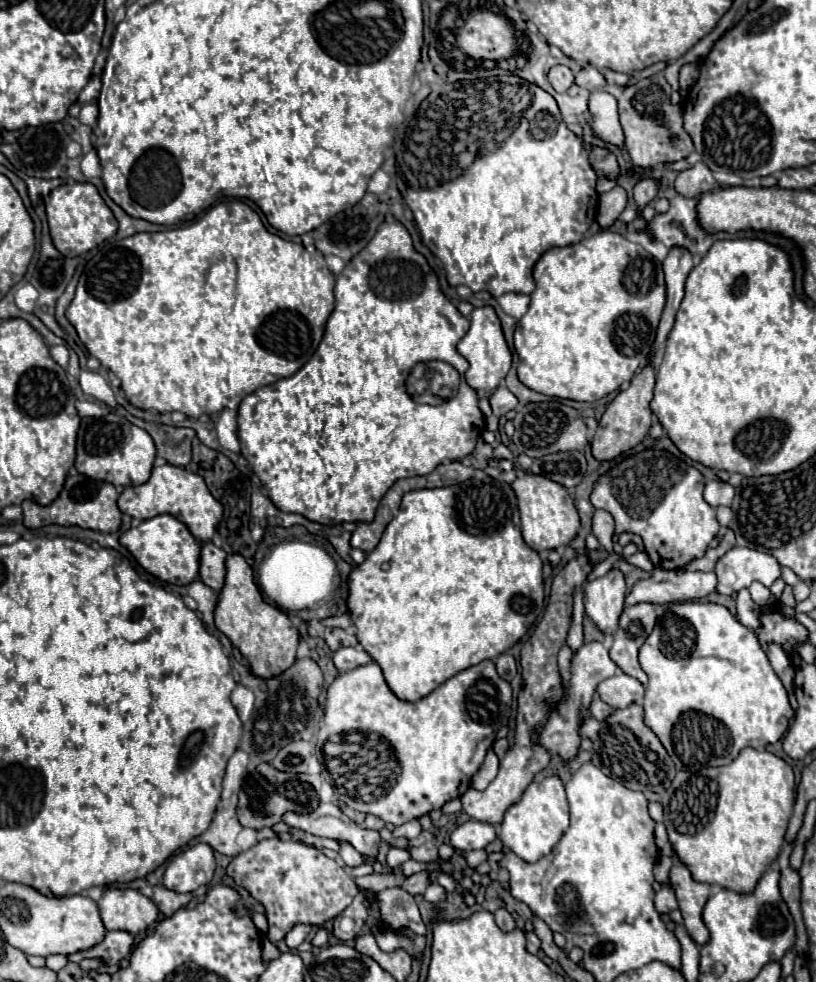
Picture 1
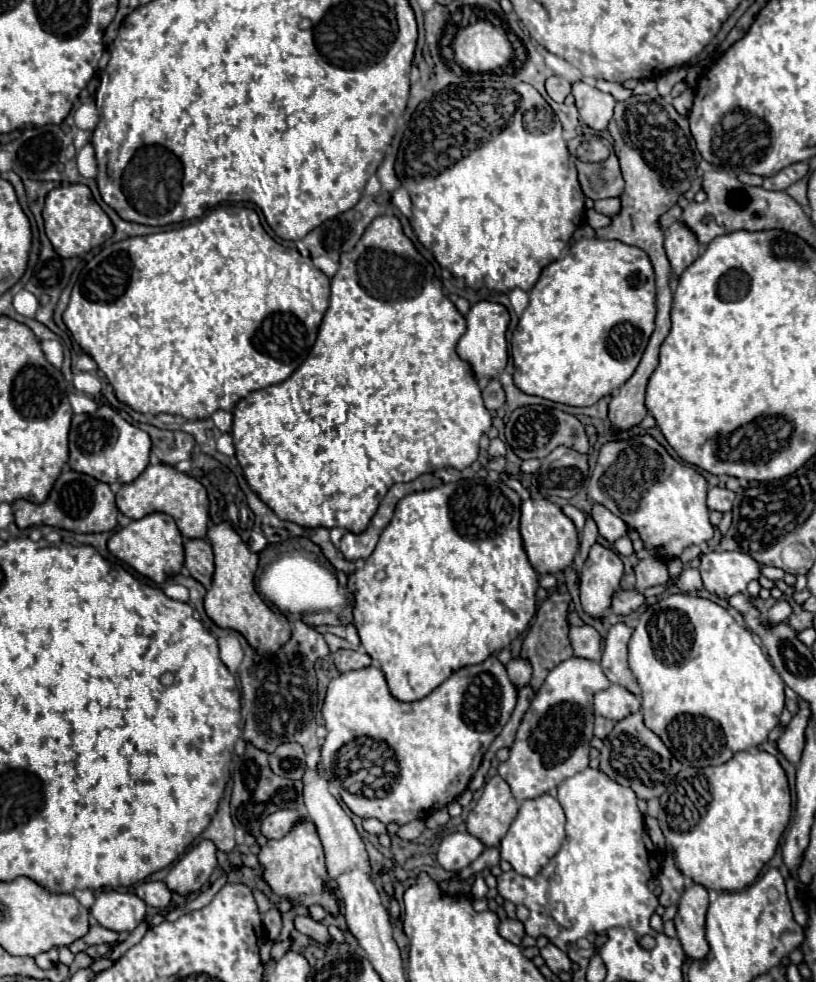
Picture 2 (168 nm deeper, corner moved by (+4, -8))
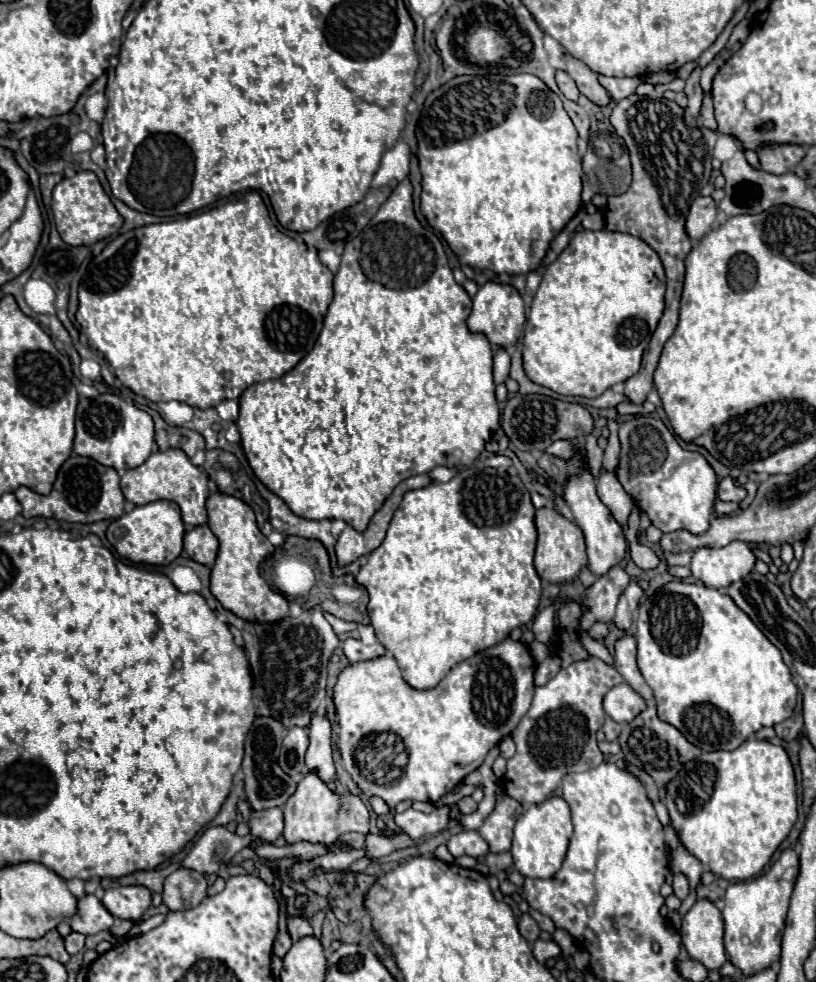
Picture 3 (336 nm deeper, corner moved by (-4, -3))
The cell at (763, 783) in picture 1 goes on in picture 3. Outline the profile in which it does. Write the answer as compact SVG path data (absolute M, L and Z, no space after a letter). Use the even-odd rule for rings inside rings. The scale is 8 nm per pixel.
M745 740L735 750L703 752L667 784L665 806L685 848L727 880L757 876L797 820L797 784L787 752L769 740Z

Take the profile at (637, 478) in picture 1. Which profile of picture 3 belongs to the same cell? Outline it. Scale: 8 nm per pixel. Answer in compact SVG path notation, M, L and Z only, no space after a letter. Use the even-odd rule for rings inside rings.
M635 416L621 424L621 460L617 478L635 504L663 532L689 530L703 534L713 516L717 496L717 476L711 464L699 452L689 452L679 446L669 428L653 416Z

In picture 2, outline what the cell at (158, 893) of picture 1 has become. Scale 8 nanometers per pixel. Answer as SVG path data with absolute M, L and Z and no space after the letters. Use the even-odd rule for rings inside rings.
M147 881L135 887L135 895L143 899L149 907L165 909L171 903L171 891L163 881Z

